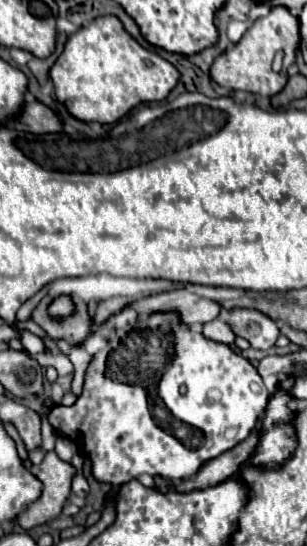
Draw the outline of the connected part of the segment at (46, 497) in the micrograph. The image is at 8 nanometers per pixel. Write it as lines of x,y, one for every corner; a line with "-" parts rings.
49,451
43,463
31,467
31,473
41,479
43,495
33,507
29,507
29,511
19,515
17,523
23,529
35,529
61,515
65,503
71,497
71,481
77,475
77,469
71,463
61,461
55,451

